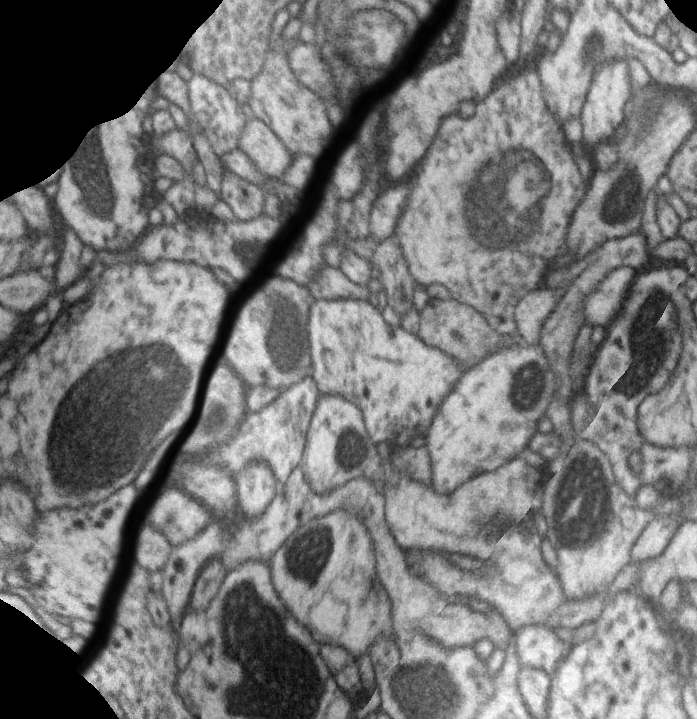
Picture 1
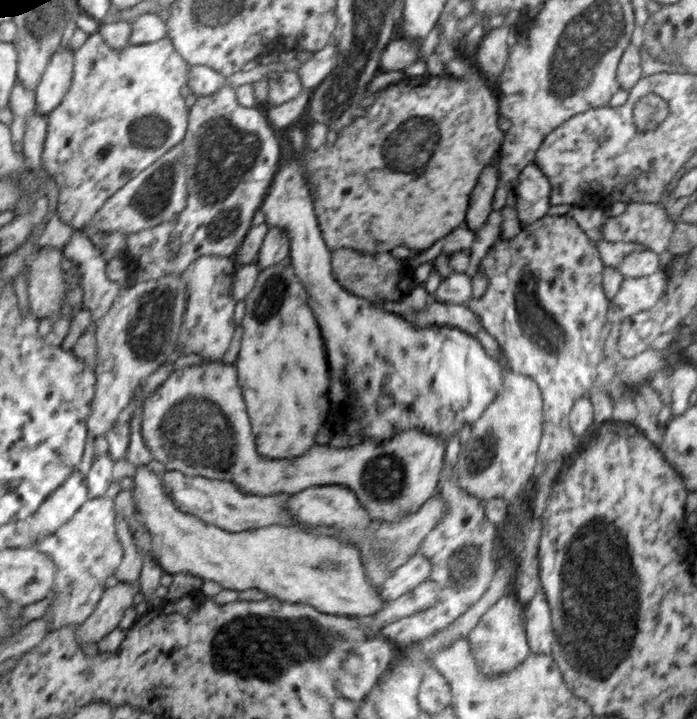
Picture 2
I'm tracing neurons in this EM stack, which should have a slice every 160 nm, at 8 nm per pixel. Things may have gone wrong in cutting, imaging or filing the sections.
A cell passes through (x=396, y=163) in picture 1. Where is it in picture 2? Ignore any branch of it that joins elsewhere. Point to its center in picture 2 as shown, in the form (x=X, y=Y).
(x=567, y=63)

